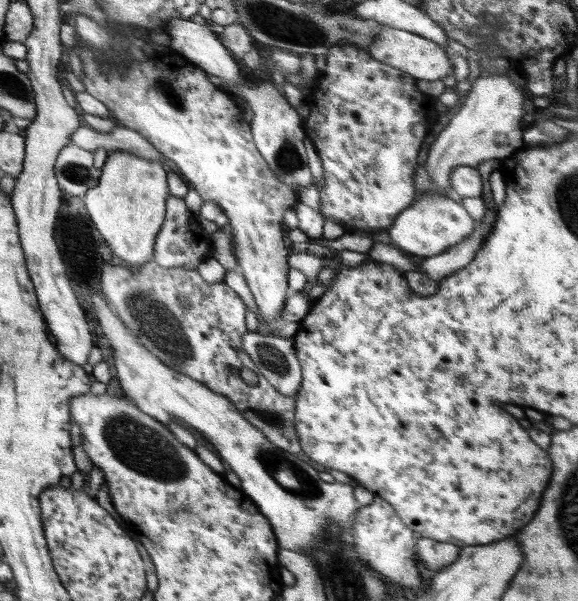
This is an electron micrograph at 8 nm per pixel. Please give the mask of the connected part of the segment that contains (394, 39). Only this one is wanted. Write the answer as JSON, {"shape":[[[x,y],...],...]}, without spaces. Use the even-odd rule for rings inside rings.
{"shape":[[[381,27],[373,37],[369,48],[370,57],[384,62],[393,68],[407,72],[416,79],[441,80],[453,72],[451,51],[448,46],[439,46],[422,36],[391,27]]]}

